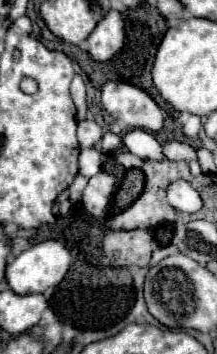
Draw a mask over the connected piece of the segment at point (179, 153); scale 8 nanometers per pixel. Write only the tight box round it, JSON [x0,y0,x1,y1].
[162,139,198,161]

